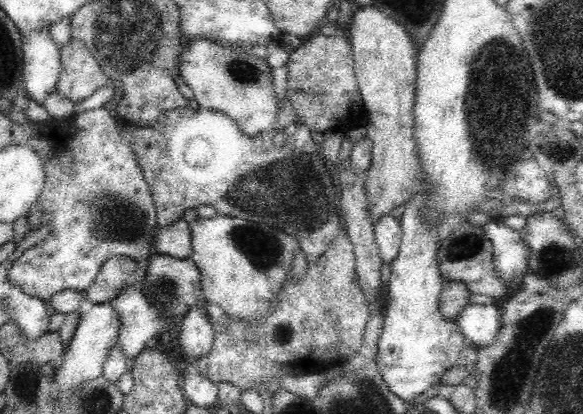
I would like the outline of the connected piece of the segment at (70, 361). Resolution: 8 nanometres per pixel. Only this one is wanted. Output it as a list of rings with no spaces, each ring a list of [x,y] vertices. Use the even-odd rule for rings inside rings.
[[[85,301],[78,310],[81,314],[77,329],[64,348],[64,355],[59,369],[54,377],[55,386],[58,387],[56,397],[73,395],[73,391],[91,379],[102,376],[102,366],[109,356],[109,350],[117,343],[121,320],[118,311],[111,303],[90,303]]]

